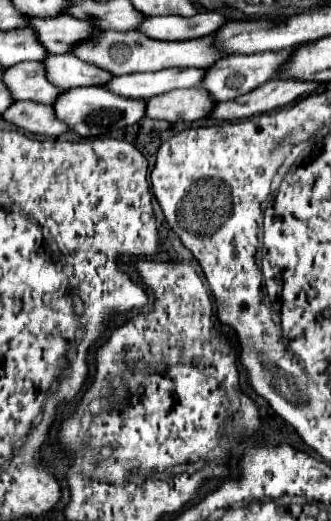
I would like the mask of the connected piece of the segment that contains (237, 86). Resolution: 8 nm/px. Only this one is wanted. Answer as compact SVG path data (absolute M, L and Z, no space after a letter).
M294 48L282 50L282 52L260 52L260 54L250 54L250 56L228 56L228 58L220 58L218 62L214 62L210 68L206 68L204 72L204 80L200 84L200 88L204 88L216 102L220 100L234 100L254 88L258 88L260 84L272 80L280 68L280 64L288 58L288 54Z

